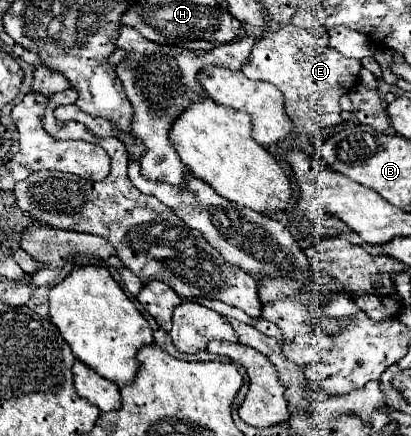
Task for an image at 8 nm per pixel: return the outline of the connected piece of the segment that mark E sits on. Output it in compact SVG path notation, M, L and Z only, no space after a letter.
M283 25L281 31L261 37L251 55L245 59L241 71L253 81L273 83L285 99L285 115L293 123L293 131L311 135L321 127L341 123L339 99L349 93L357 81L361 63L347 59L339 51L327 45L325 29L303 29L295 25Z

